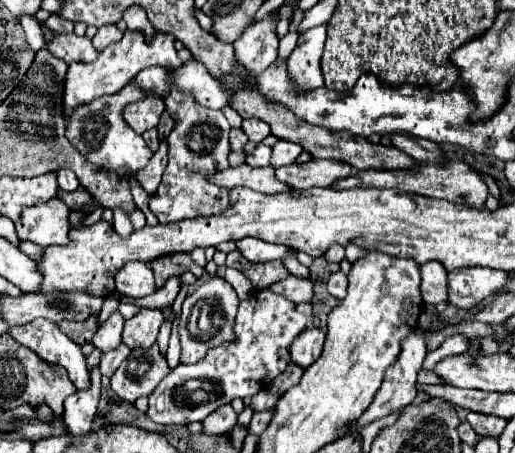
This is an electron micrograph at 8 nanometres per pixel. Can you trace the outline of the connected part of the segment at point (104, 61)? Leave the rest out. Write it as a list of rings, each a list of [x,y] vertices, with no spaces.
[[[125,31],[123,39],[117,43],[111,43],[105,51],[99,53],[99,57],[93,63],[71,63],[67,77],[65,77],[65,93],[63,93],[63,105],[65,115],[71,115],[71,111],[83,103],[89,103],[105,93],[117,93],[123,89],[141,69],[151,65],[165,65],[165,67],[177,68],[183,64],[177,57],[175,49],[175,37],[163,31],[155,31],[153,39],[147,41],[143,31]]]

